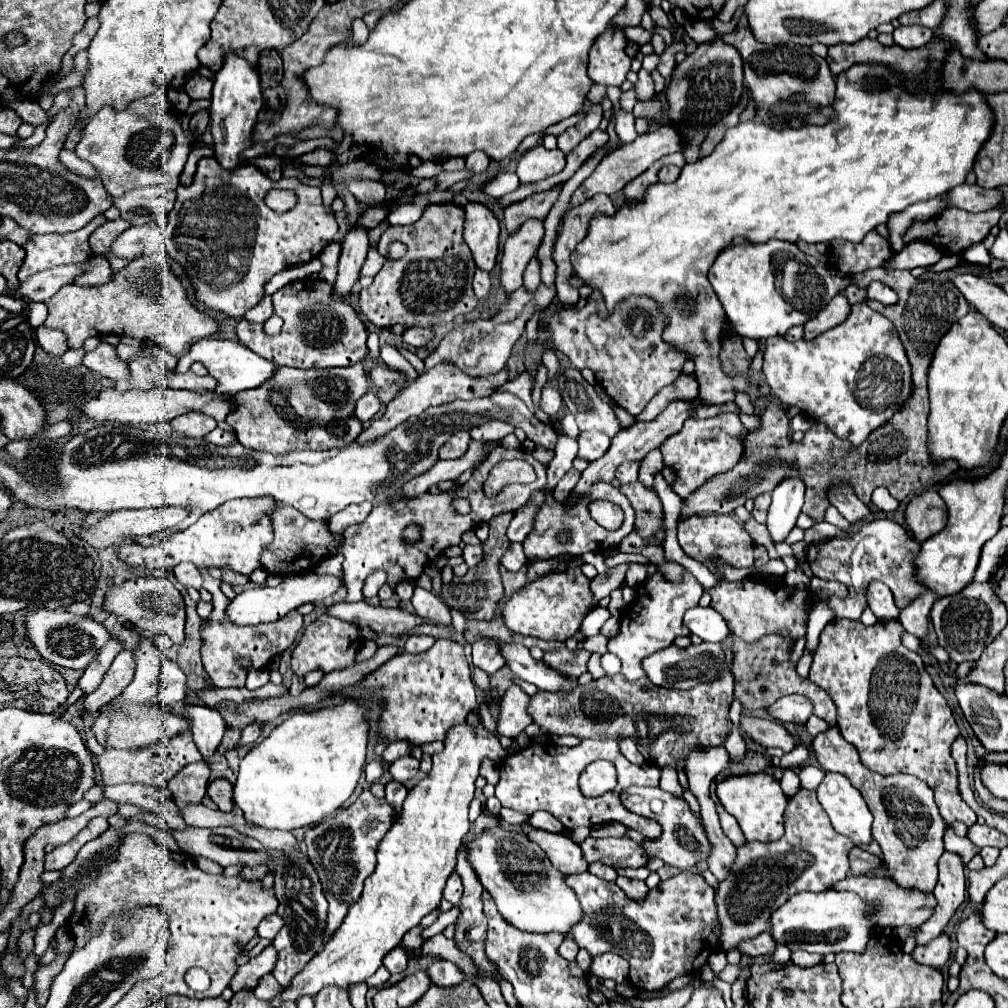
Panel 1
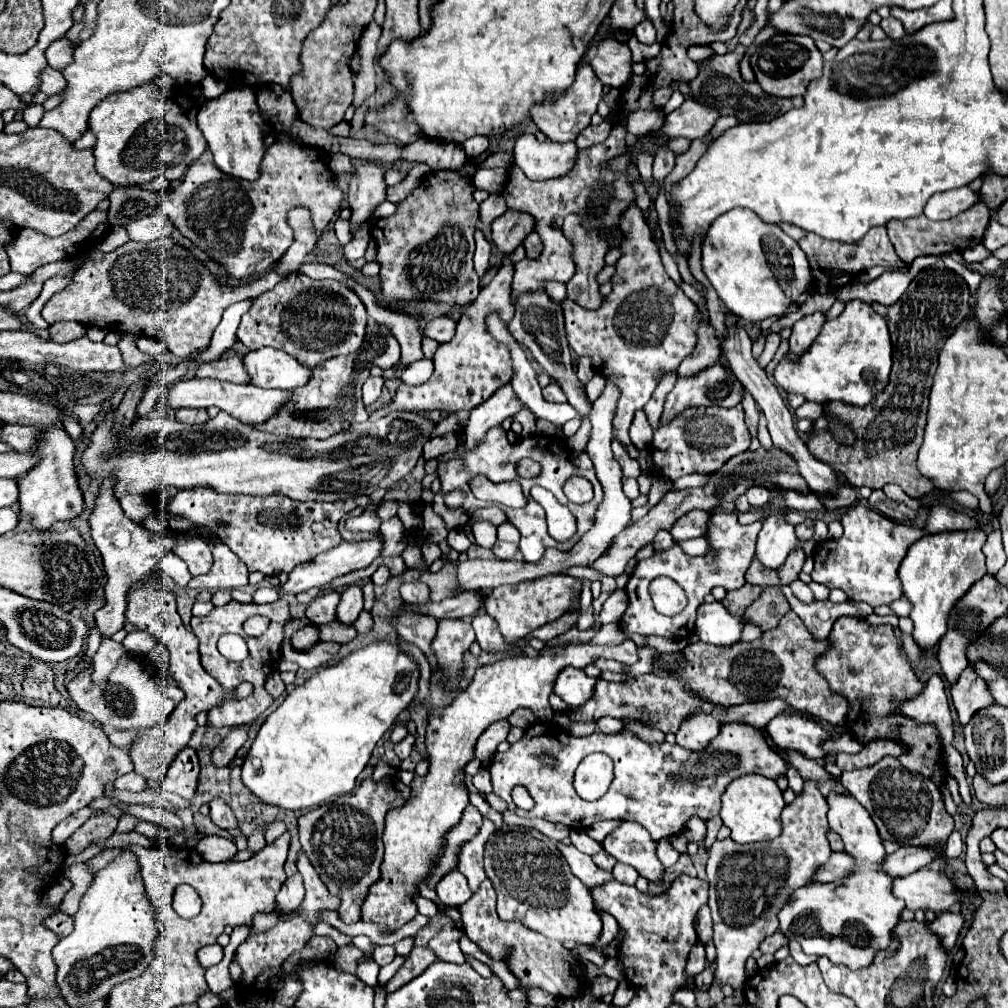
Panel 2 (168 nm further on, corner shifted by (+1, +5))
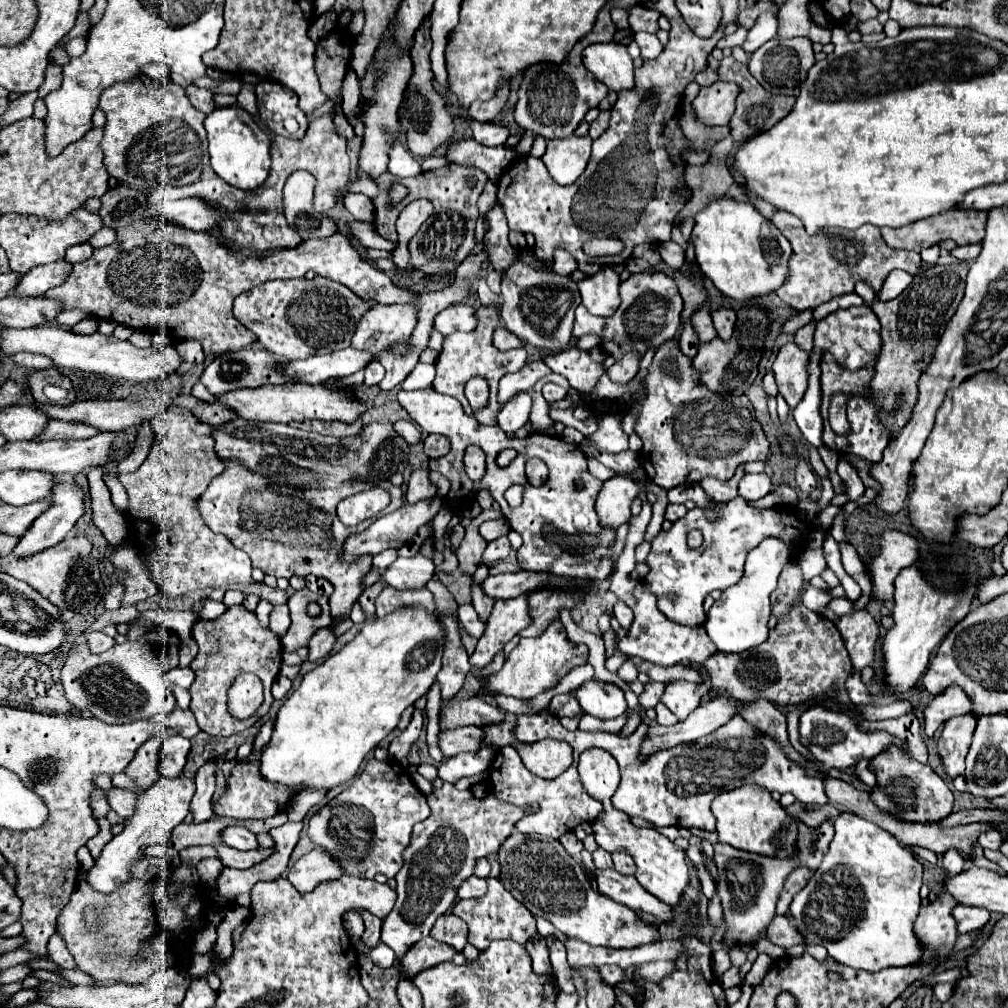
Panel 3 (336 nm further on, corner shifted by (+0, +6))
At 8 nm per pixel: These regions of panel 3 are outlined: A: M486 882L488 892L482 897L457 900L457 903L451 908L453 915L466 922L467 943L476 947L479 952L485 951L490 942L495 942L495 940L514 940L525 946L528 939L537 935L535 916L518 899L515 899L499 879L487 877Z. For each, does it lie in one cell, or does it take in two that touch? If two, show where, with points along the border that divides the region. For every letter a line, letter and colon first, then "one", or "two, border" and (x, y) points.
A: one

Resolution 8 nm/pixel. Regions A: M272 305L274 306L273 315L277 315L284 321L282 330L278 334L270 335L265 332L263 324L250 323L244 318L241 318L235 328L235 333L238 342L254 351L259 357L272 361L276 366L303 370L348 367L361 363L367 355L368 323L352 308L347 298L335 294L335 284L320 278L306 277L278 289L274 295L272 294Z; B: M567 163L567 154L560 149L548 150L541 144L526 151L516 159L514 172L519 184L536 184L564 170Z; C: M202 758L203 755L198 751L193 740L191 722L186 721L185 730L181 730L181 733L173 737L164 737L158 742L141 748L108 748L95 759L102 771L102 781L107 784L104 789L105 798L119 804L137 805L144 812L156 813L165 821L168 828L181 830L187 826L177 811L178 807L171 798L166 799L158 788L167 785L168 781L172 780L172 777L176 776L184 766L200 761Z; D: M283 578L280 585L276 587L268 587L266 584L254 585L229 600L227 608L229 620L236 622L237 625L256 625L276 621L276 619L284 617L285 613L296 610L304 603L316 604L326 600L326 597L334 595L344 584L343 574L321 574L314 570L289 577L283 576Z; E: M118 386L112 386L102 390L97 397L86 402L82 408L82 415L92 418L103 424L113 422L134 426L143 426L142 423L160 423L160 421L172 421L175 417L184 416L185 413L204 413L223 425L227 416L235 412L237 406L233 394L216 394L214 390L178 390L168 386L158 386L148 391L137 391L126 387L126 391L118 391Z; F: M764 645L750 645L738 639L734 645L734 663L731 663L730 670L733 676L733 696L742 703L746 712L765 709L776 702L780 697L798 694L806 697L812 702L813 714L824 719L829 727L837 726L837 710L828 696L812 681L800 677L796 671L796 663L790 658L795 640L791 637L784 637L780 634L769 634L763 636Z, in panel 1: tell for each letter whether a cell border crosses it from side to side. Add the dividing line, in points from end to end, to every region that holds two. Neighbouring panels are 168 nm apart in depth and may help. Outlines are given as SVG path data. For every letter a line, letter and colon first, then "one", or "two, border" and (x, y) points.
A: one
B: one
C: two, border (107, 784), (112, 782), (142, 782), (157, 788)
D: one
E: one
F: one

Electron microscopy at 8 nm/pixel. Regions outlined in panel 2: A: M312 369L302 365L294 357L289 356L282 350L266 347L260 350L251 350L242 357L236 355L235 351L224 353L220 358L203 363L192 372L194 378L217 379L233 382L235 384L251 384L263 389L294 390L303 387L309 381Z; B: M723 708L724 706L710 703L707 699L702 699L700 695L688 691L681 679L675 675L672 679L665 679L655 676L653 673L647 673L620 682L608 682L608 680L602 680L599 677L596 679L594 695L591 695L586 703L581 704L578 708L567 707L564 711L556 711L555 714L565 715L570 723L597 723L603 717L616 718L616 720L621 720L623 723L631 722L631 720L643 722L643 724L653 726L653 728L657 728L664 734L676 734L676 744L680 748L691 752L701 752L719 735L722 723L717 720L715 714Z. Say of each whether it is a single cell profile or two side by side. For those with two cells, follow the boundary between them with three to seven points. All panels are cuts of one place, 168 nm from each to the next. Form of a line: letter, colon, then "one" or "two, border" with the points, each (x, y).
A: two, border (242, 359), (242, 365), (249, 376), (248, 383)
B: two, border (714, 714), (701, 711), (693, 712), (683, 720), (676, 733)

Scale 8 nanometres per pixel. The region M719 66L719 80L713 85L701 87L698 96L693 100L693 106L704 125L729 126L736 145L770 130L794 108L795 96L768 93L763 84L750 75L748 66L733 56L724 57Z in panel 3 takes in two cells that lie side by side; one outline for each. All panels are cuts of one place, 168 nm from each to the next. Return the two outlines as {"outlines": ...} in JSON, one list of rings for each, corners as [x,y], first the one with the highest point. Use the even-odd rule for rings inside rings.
{"outlines":[[[[733,56],[724,57],[720,61],[719,66],[717,68],[717,74],[720,81],[734,82],[737,86],[741,87],[741,92],[736,98],[735,113],[732,115],[731,122],[729,122],[730,134],[736,145],[745,143],[751,137],[761,135],[761,133],[770,130],[794,108],[795,96],[768,93],[764,89],[763,84],[759,83],[754,76],[750,75],[748,66],[743,65]]],[[[716,81],[701,87],[693,100],[694,110],[704,125],[729,126],[736,109],[736,98],[741,87],[734,82]]]]}

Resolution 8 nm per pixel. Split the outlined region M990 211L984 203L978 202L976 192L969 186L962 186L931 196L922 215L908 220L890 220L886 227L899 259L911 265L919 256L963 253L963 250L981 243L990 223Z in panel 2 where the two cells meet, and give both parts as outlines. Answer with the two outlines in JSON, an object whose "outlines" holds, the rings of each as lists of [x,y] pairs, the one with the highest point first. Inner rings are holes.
{"outlines":[[[[962,186],[931,196],[925,205],[923,215],[928,220],[947,220],[968,210],[975,203],[978,203],[976,192],[973,192],[969,186]]],[[[978,202],[968,210],[947,220],[928,220],[922,214],[908,220],[890,220],[886,227],[892,247],[897,251],[899,259],[903,260],[906,265],[911,265],[913,260],[919,256],[949,255],[953,252],[963,253],[963,250],[981,243],[985,229],[990,223],[990,211],[984,203]]]]}

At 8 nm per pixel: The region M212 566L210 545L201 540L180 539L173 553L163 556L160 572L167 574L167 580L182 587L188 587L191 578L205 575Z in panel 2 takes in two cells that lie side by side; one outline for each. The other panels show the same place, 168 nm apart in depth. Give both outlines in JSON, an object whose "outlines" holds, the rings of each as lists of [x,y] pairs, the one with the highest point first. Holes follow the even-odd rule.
{"outlines":[[[[180,539],[173,553],[186,562],[192,577],[205,575],[212,566],[210,545],[201,540]]],[[[168,553],[163,556],[160,563],[160,572],[167,574],[167,580],[174,581],[182,587],[188,587],[192,575],[185,561],[174,553]]]]}

